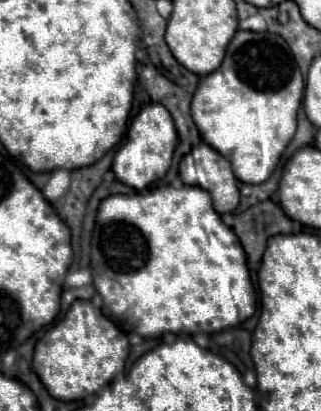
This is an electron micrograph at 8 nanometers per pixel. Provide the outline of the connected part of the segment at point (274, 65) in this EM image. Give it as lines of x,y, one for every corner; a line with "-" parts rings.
239,30
227,46
223,64
199,82
191,100
191,116
203,140
229,158
237,180
261,184
271,176
295,134
303,88
301,70
279,34

